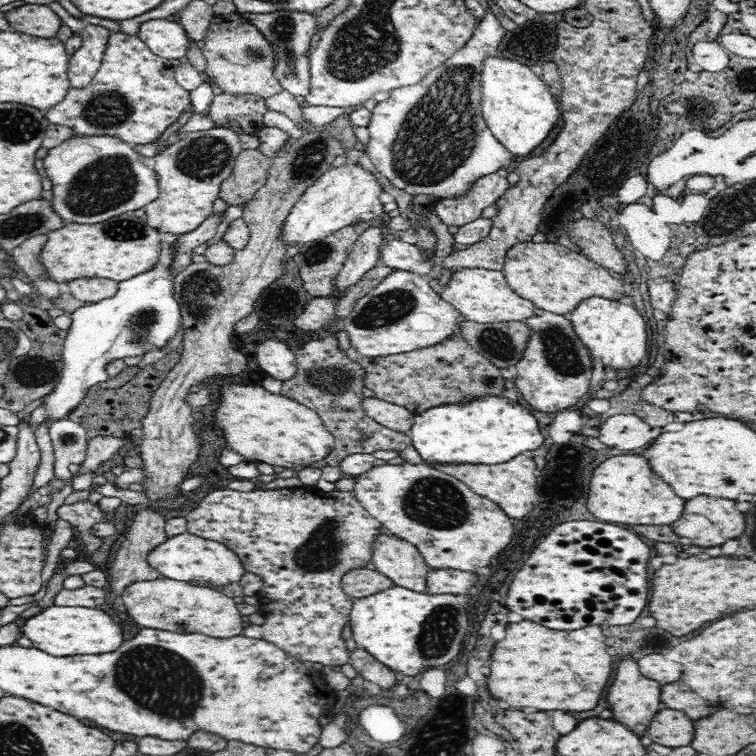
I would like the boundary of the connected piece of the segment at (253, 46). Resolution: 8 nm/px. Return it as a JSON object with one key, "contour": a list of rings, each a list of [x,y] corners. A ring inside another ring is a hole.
{"contour":[[[230,12],[221,16],[214,16],[210,21],[208,30],[205,32],[205,39],[201,47],[206,59],[205,72],[210,78],[211,84],[216,84],[229,95],[258,95],[264,98],[270,98],[282,92],[283,88],[280,81],[275,77],[275,66],[278,54],[275,52],[274,42],[269,41],[263,35],[263,32],[251,21],[247,21],[238,12]]]}

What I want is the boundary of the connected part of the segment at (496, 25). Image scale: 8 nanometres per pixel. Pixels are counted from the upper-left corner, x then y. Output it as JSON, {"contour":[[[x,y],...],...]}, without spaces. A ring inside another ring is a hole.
{"contour":[[[487,6],[484,18],[477,22],[474,34],[470,40],[457,50],[443,65],[438,68],[433,68],[426,76],[418,82],[418,84],[403,86],[395,88],[390,91],[390,96],[387,100],[378,102],[378,104],[370,111],[370,122],[367,129],[369,130],[369,143],[367,144],[366,151],[369,158],[374,163],[376,170],[383,174],[394,187],[399,190],[408,192],[411,196],[430,196],[434,197],[434,202],[446,197],[457,197],[458,194],[465,193],[470,188],[470,185],[477,180],[478,177],[488,176],[488,173],[496,172],[497,169],[506,169],[509,167],[514,155],[492,135],[492,131],[487,127],[486,121],[482,116],[481,109],[481,64],[484,62],[485,57],[502,56],[500,50],[500,41],[503,39],[505,29],[500,25],[498,18],[494,16]]]}

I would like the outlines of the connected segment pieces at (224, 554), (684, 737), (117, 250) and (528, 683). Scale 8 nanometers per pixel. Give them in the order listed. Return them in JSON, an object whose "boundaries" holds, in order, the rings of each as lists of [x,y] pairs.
{"boundaries":[[[[188,532],[167,537],[162,544],[156,545],[156,548],[148,553],[147,561],[162,577],[193,584],[210,582],[210,584],[216,586],[224,586],[239,582],[240,577],[245,573],[241,560],[225,544],[217,543],[214,540],[206,540],[204,537]]],[[[666,708],[654,716],[648,726],[648,736],[652,742],[662,746],[688,746],[694,738],[694,722],[684,712]]],[[[125,213],[113,219],[97,224],[65,224],[47,234],[46,244],[41,249],[40,262],[42,278],[53,282],[72,282],[80,278],[100,277],[120,281],[128,280],[137,274],[151,269],[162,258],[161,241],[158,231],[148,225],[147,218]]],[[[522,620],[522,622],[510,624],[510,626],[506,628],[506,638],[494,644],[494,652],[492,652],[492,660],[490,660],[490,672],[492,672],[492,674],[486,678],[492,696],[494,696],[496,700],[508,702],[508,704],[514,706],[514,708],[532,706],[532,708],[536,708],[536,710],[564,710],[564,712],[584,712],[584,710],[592,710],[592,708],[598,704],[598,700],[600,700],[600,696],[602,696],[602,692],[604,692],[604,688],[606,688],[606,684],[608,684],[608,680],[610,680],[610,674],[612,674],[612,656],[606,654],[606,644],[604,644],[604,638],[606,638],[607,633],[605,628],[598,625],[585,626],[584,628],[580,628],[578,632],[552,632],[552,630],[548,630],[548,628],[540,626],[540,624],[532,624],[530,620]]]]}

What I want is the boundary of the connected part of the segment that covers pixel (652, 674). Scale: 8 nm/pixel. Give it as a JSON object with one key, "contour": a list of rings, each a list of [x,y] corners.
{"contour":[[[648,654],[637,660],[637,668],[646,679],[661,685],[668,685],[681,680],[682,669],[677,662],[670,661],[662,654]]]}

